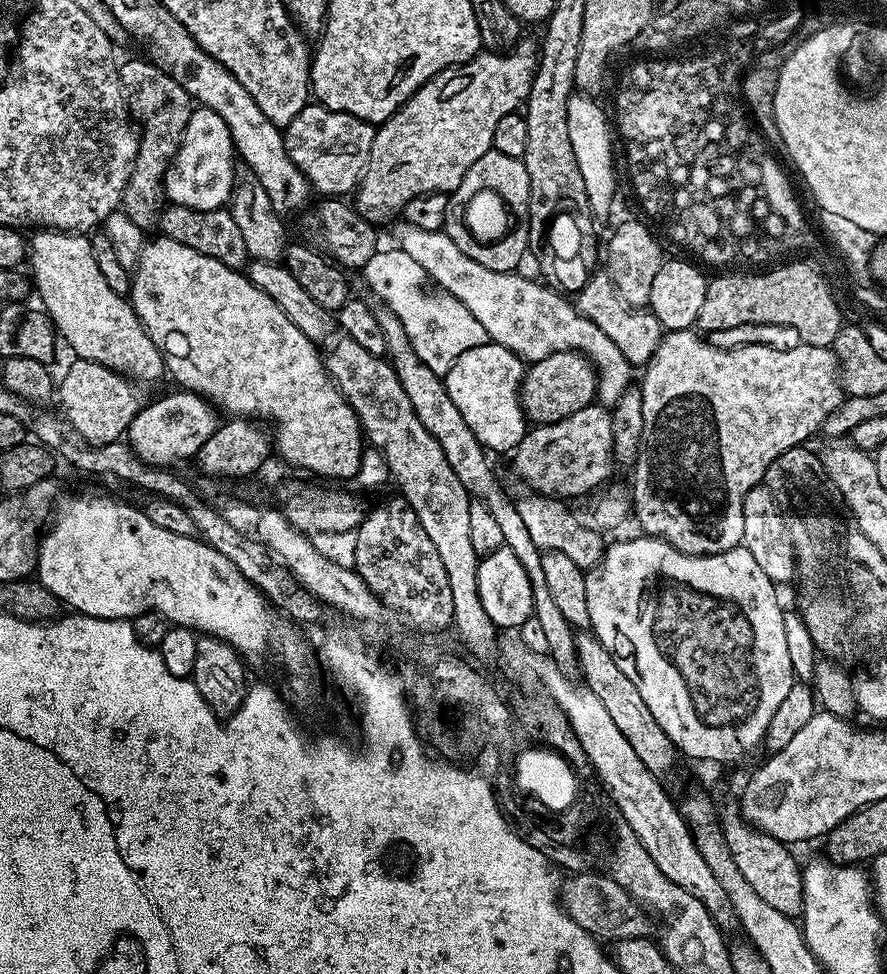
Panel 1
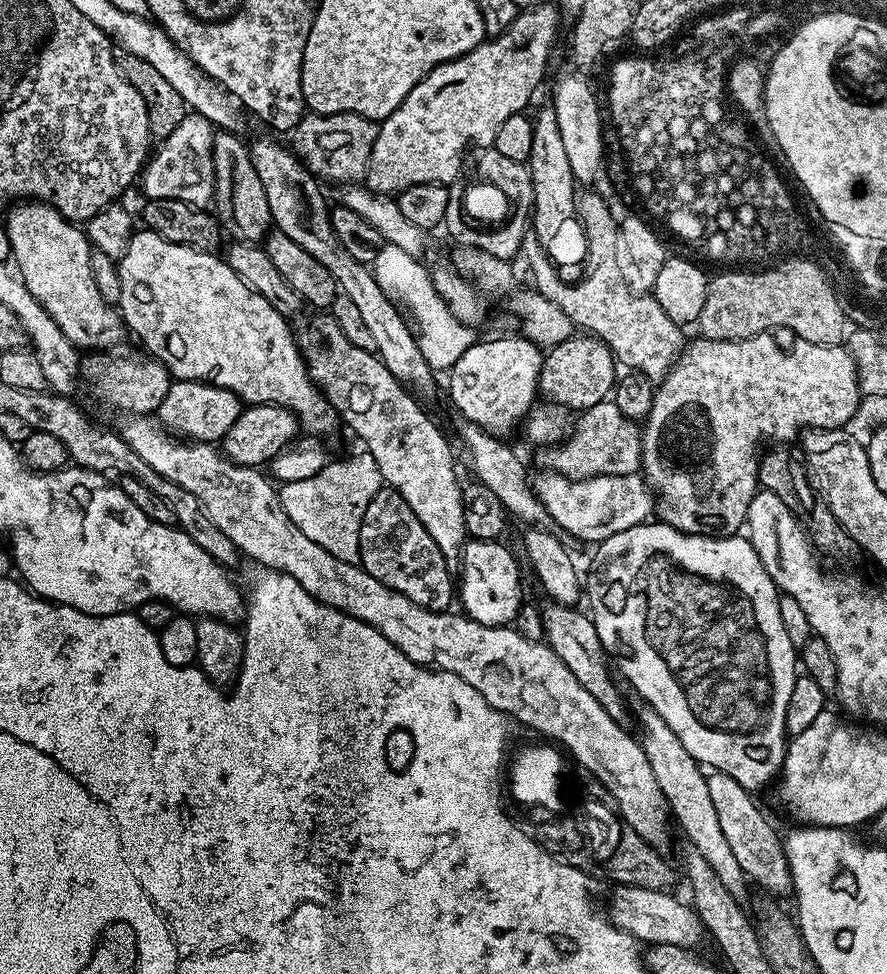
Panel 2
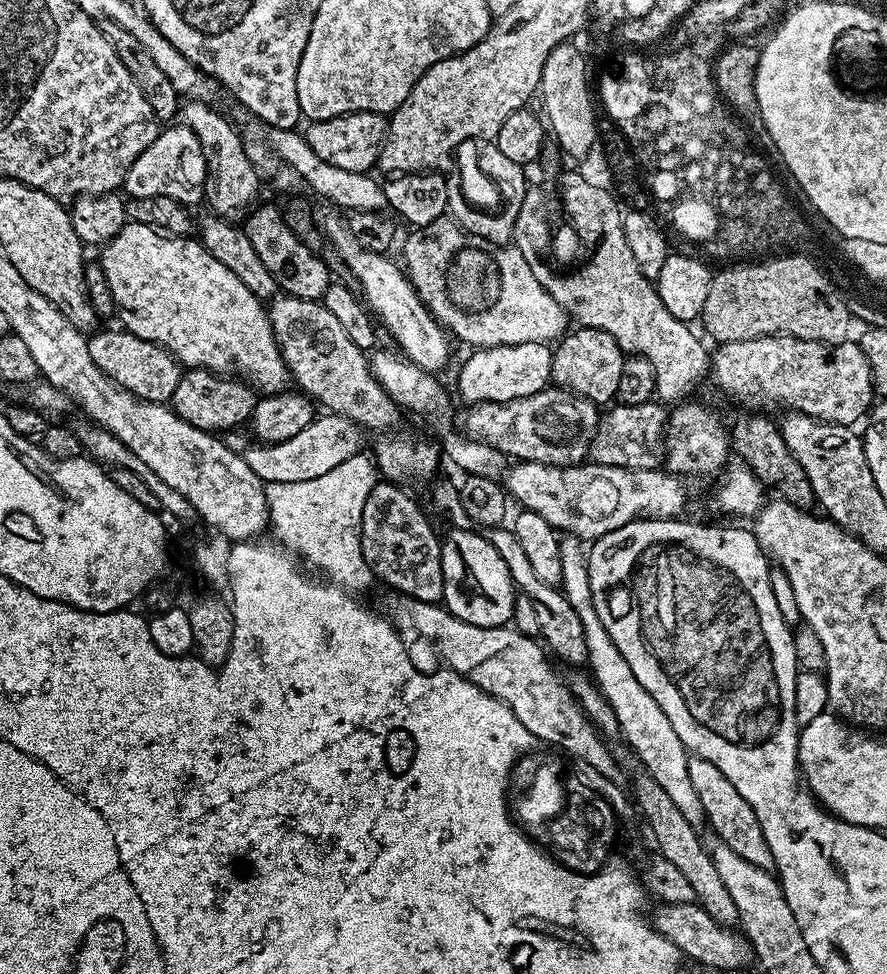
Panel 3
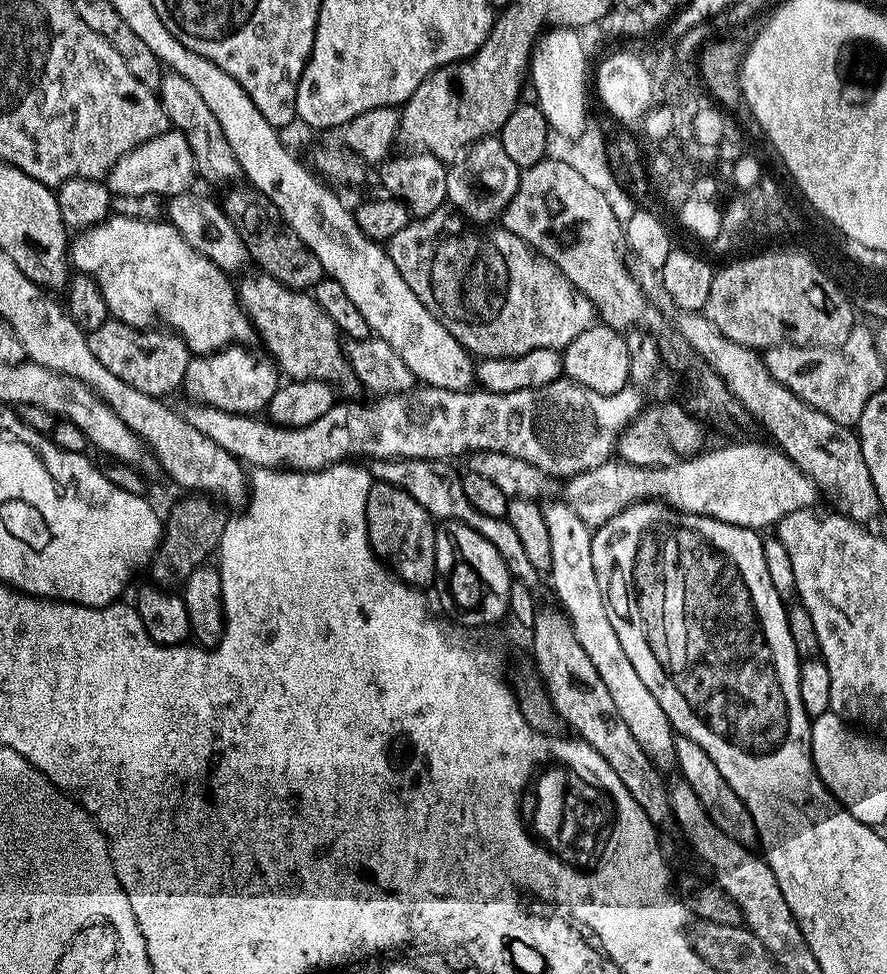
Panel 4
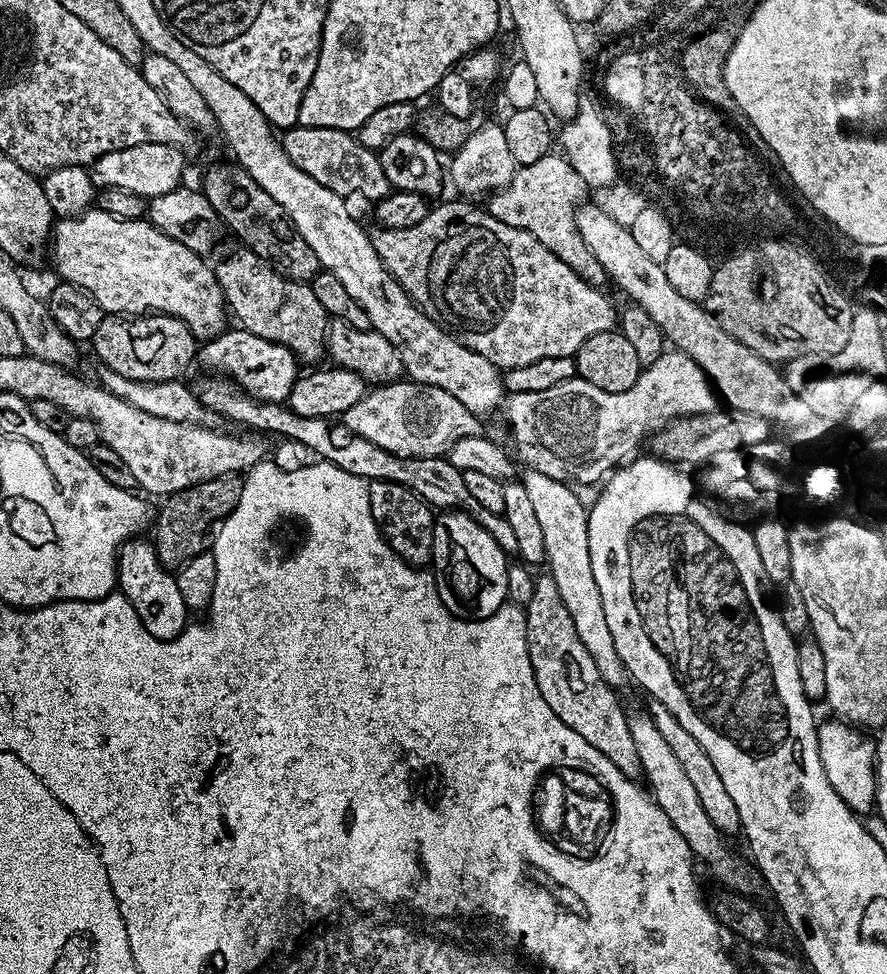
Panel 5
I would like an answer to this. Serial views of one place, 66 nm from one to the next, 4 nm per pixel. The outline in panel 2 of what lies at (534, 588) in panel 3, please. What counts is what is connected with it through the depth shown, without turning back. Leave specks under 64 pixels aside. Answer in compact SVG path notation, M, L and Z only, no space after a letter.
M551 602L545 603L545 605L542 608L544 634L547 644L554 650L554 654L558 654L558 658L562 658L562 662L566 662L566 670L570 670L570 674L574 674L574 678L578 678L578 682L582 682L582 687L598 701L598 706L602 706L606 710L606 714L610 714L610 718L621 722L627 721L628 712L624 709L624 696L620 693L619 686L616 685L617 677L614 672L614 677L612 677L612 672L608 669L610 656L609 653L605 652L602 642L598 638L598 630L594 626L591 615L587 611L579 612L581 609L576 606L553 604Z

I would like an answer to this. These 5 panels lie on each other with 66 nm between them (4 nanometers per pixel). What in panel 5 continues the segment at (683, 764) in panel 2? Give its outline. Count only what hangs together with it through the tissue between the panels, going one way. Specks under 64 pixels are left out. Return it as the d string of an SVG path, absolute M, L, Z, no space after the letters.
M528 470L522 476L526 486L526 495L532 500L533 509L542 526L542 535L546 541L546 572L554 578L558 586L558 594L562 594L562 602L566 602L566 610L574 621L574 630L578 630L578 638L582 638L582 646L590 650L590 658L594 658L594 666L598 666L598 674L610 685L620 686L626 680L624 663L618 658L618 650L614 650L614 638L610 638L610 626L606 626L606 610L602 610L602 594L598 594L598 582L594 582L594 566L590 566L590 534L588 533L588 508L576 497L577 489L573 485L554 478L546 478L546 474Z

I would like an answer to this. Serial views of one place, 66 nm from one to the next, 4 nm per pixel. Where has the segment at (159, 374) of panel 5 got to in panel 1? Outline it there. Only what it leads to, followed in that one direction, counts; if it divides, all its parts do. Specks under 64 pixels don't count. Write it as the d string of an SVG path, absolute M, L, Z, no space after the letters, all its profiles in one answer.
M79 358L58 380L58 400L68 427L72 428L88 444L115 444L127 433L130 422L140 411L141 401L136 401L136 392L131 383L120 373Z

